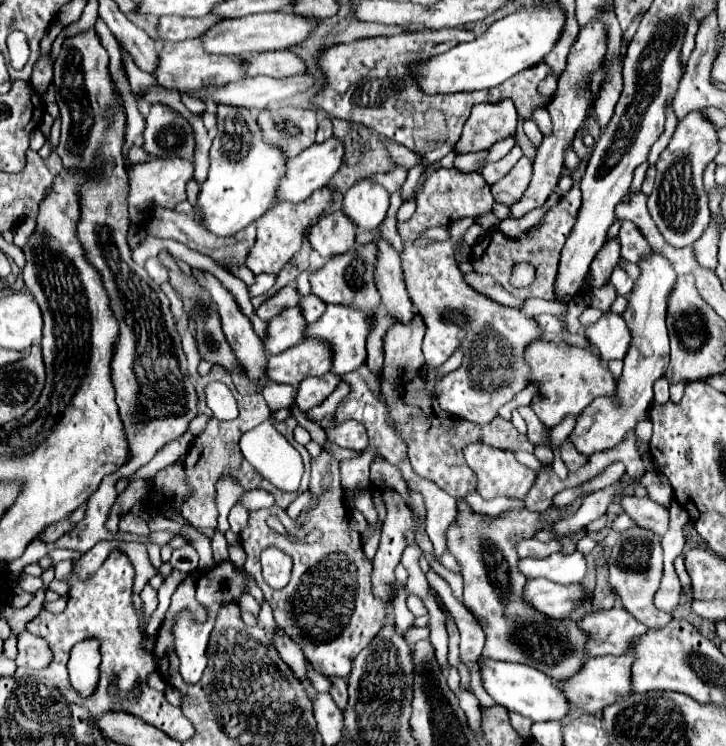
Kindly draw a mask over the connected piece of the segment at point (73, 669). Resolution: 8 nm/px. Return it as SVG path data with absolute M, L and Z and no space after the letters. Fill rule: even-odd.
M84 639L72 647L68 673L70 685L76 689L80 697L90 697L98 685L98 671L100 665L100 641L98 639Z

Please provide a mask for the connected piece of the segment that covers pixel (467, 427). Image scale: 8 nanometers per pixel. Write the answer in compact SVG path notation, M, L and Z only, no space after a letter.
M416 313L410 323L396 323L384 337L384 355L386 363L382 369L382 383L384 383L384 397L390 407L390 421L400 431L404 441L408 443L408 457L414 471L420 477L434 481L446 493L454 493L456 497L466 497L468 493L476 493L476 475L466 465L462 449L468 443L494 443L500 449L514 449L514 451L534 451L534 445L528 441L526 435L518 433L512 421L502 417L494 417L486 425L478 425L460 417L454 417L446 411L440 411L436 405L436 397L424 391L424 381L418 377L424 369L424 355L422 355L422 337L424 337L424 323L422 317Z

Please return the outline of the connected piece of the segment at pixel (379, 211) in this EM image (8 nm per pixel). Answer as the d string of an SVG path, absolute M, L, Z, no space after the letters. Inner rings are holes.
M360 179L360 183L356 183L356 187L350 187L344 195L342 211L360 231L372 231L386 217L388 191L384 191L384 187L378 183Z

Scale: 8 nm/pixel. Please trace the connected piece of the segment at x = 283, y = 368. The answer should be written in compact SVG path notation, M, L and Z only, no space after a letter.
M300 341L284 353L278 353L268 359L266 377L270 383L286 383L298 387L302 379L310 375L324 375L330 371L332 355L328 355L328 347L322 343Z

